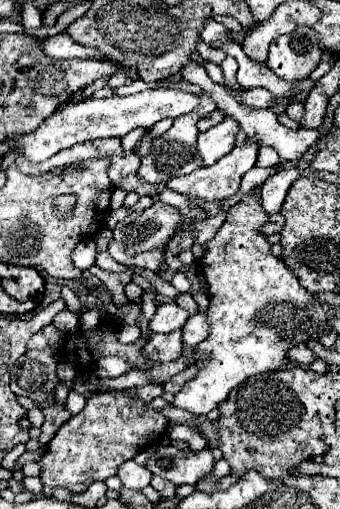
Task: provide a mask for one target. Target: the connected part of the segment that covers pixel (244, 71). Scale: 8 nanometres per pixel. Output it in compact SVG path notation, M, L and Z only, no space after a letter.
M224 44L222 52L226 52L226 54L232 56L232 58L236 58L236 62L238 62L238 66L240 66L240 68L238 68L238 82L240 82L246 90L260 86L260 88L270 90L272 96L282 96L282 94L290 94L290 90L296 92L296 94L300 94L302 90L310 92L312 86L314 86L314 82L308 80L308 78L302 80L302 82L296 82L296 84L288 84L288 82L280 80L280 78L278 78L276 74L272 74L264 64L252 62L252 60L242 52L242 48L236 46L236 44Z

